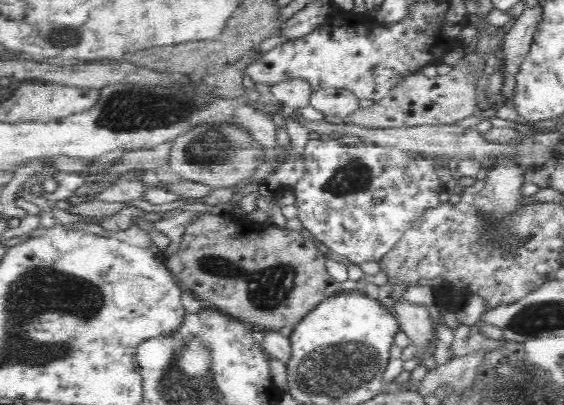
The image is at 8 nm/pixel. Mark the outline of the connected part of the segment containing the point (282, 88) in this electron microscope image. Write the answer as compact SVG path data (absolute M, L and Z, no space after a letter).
M294 77L271 84L273 97L292 110L307 106L313 91L312 84L303 77Z

